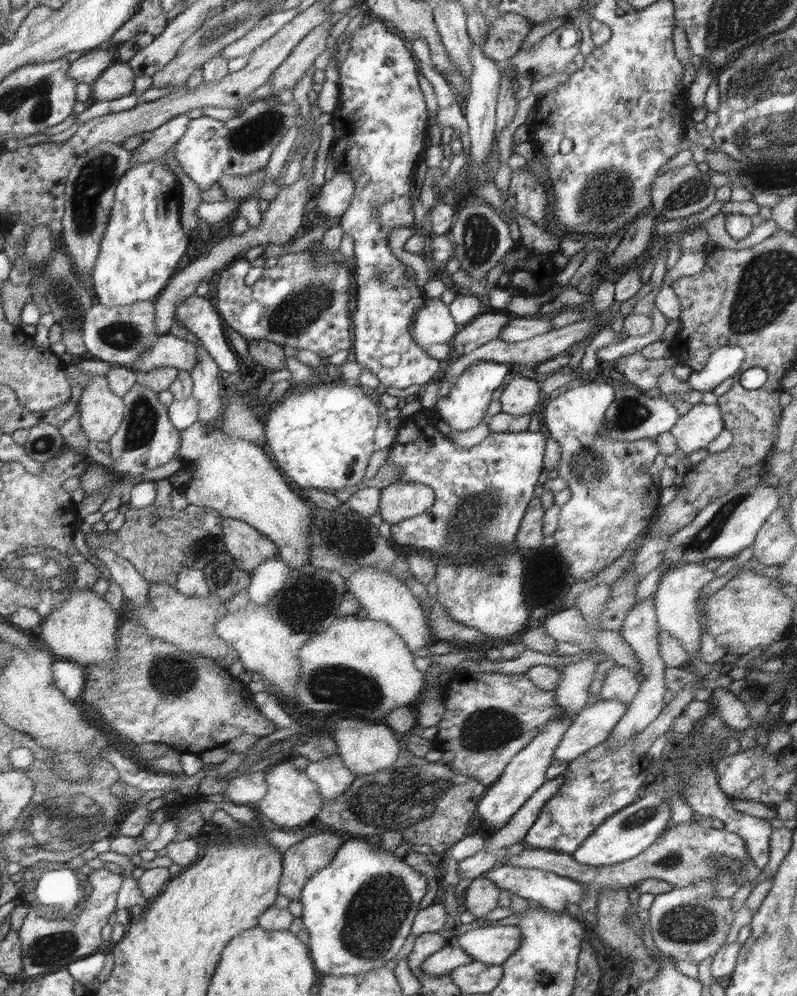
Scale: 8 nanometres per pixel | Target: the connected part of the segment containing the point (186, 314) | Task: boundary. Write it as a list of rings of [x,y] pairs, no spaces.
[[[188,296],[184,302],[181,302],[176,309],[175,322],[179,322],[181,326],[187,328],[200,342],[201,345],[209,352],[209,355],[217,362],[221,371],[232,372],[232,379],[242,381],[244,375],[240,375],[238,370],[238,358],[230,348],[224,336],[224,328],[222,328],[221,313],[214,310],[214,306],[206,300],[205,296]]]

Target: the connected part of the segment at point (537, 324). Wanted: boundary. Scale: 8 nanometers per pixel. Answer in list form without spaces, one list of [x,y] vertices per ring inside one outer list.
[[[549,316],[511,317],[502,329],[499,339],[508,343],[522,342],[546,334],[552,329],[553,324]]]

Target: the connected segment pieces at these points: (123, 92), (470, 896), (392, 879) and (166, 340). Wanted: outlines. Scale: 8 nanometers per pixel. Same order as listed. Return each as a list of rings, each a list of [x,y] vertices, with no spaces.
[[[123,62],[110,65],[101,77],[91,85],[94,98],[98,101],[128,96],[134,90],[135,74],[132,67]]]
[[[484,874],[472,880],[472,883],[463,893],[461,910],[468,910],[475,919],[486,917],[498,907],[498,899],[503,895],[498,886],[488,881]]]
[[[347,836],[333,862],[306,883],[300,898],[304,905],[301,920],[310,935],[308,946],[318,972],[332,976],[355,976],[369,972],[384,967],[404,946],[410,928],[413,928],[412,920],[417,916],[420,900],[427,892],[428,879],[408,866],[404,858],[394,857],[393,853],[386,851],[380,841],[368,836]]]
[[[168,332],[160,335],[159,339],[135,360],[136,371],[151,371],[155,368],[173,366],[186,372],[196,366],[197,350],[195,344]]]

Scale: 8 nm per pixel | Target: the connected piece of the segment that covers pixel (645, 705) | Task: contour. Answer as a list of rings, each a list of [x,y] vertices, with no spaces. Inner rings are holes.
[[[653,595],[644,599],[641,603],[635,605],[627,612],[622,628],[619,629],[620,634],[625,638],[626,642],[631,644],[632,650],[636,653],[640,664],[639,673],[644,676],[638,692],[634,700],[627,706],[624,716],[618,721],[618,724],[612,729],[609,736],[609,750],[615,752],[623,744],[625,740],[632,738],[635,734],[642,732],[651,722],[654,722],[662,709],[667,705],[664,702],[667,686],[665,685],[664,670],[666,664],[660,656],[659,647],[659,631],[657,626],[657,616],[655,609],[655,600]]]

